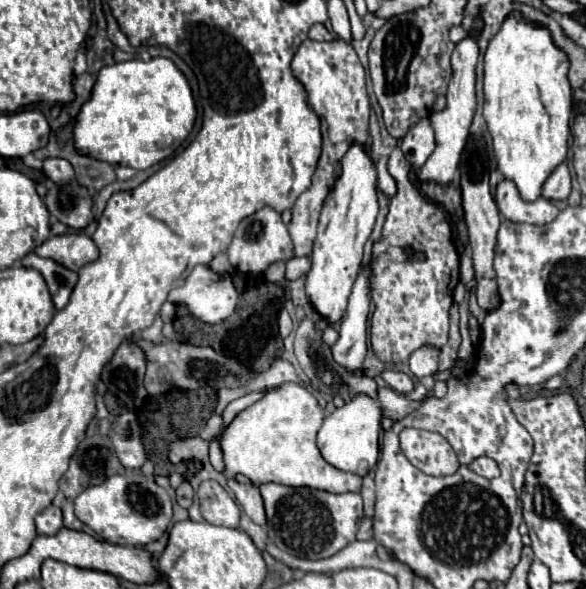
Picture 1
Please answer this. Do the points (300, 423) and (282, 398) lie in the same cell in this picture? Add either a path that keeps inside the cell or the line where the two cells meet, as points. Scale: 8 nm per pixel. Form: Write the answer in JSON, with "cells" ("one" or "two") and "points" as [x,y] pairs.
{"cells":"one","points":[[296,407]]}

